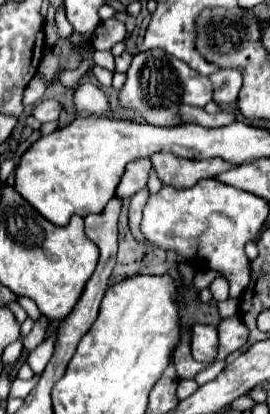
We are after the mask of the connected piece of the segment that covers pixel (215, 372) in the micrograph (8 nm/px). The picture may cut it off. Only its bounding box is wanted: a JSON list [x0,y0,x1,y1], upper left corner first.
[195,361,225,386]

